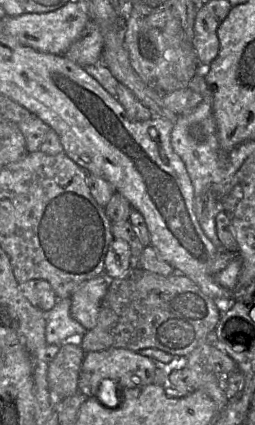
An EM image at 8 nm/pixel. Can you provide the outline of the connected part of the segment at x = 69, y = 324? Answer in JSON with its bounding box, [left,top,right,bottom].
[43,298,88,345]

